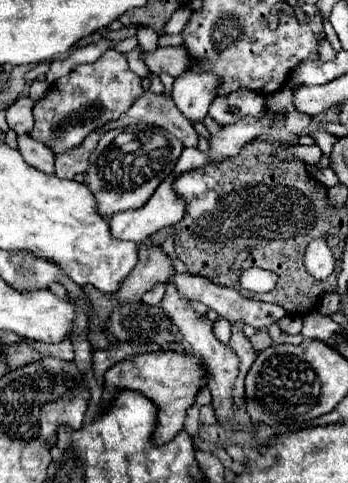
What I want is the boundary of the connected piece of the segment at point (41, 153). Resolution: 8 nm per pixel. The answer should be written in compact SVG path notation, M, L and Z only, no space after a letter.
M29 134L25 136L19 136L17 138L19 142L19 152L23 154L25 162L41 172L47 172L47 174L53 174L53 152L49 152L49 148L45 144L41 144L39 140L31 140Z

